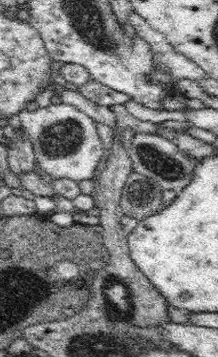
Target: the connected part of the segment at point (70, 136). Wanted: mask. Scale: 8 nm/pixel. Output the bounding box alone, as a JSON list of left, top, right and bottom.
[19,105,105,184]

